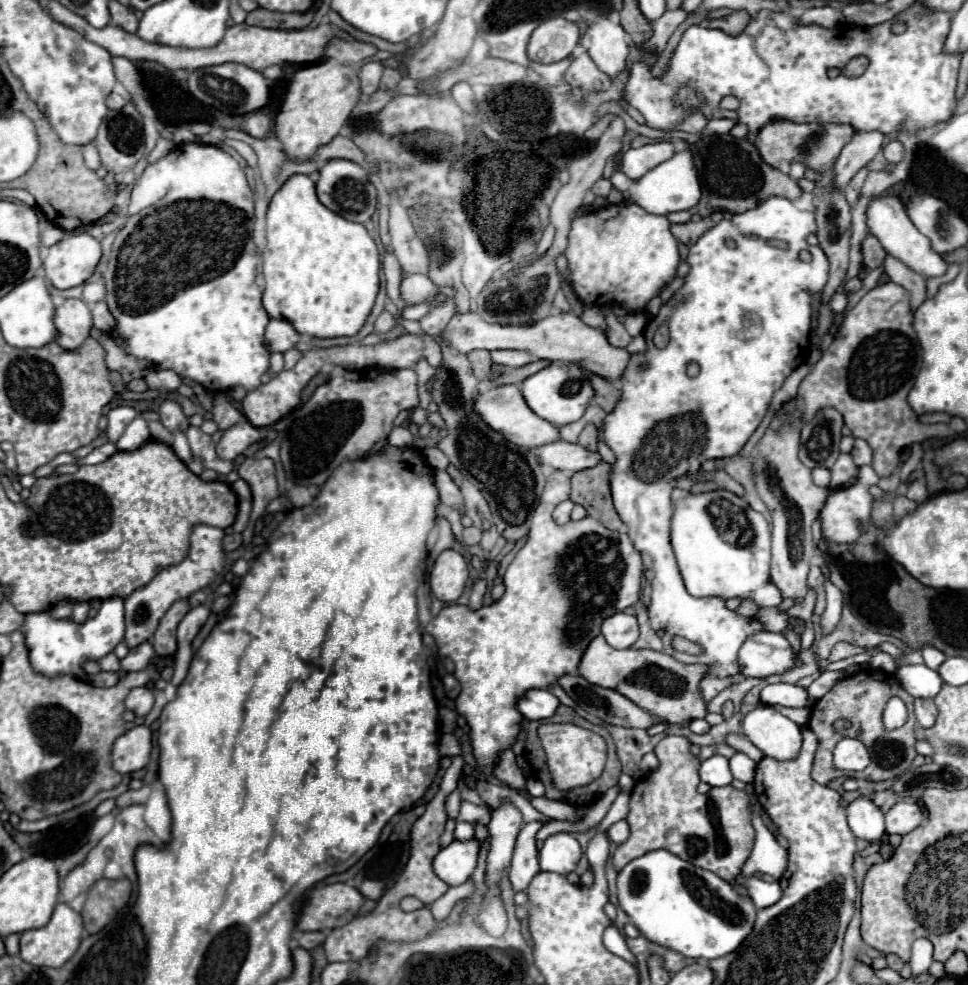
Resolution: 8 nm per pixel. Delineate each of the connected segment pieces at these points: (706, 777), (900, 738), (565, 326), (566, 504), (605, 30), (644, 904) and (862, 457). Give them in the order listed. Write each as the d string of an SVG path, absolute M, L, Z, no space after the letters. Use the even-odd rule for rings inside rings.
M714 754L712 758L704 760L704 764L700 768L700 780L710 786L728 786L732 782L728 758Z
M862 670L858 674L850 674L848 678L840 680L826 696L822 696L812 706L808 726L818 738L818 750L816 750L816 758L814 758L814 766L812 766L814 782L828 784L834 776L856 778L856 780L862 778L862 780L870 780L870 782L884 782L884 780L892 780L892 778L898 778L904 772L908 772L914 758L918 756L918 752L916 752L916 732L914 732L916 730L916 720L914 720L914 714L912 714L912 704L914 704L914 698L910 694L906 694L906 690L902 690L902 686L900 686L900 682L896 680L894 674L886 674L886 672L880 672L880 670ZM892 696L904 698L904 702L910 710L910 720L902 728L888 732L882 724L882 710L884 710L884 704ZM836 720L846 720L850 724L850 728L836 730L834 728ZM846 736L864 742L864 746L870 750L872 764L864 772L834 772L832 750L834 750L836 742L840 742Z
M466 312L466 314L452 316L452 320L446 326L446 338L462 354L468 354L472 350L500 350L500 348L528 350L536 358L580 364L586 370L608 380L618 380L630 358L630 354L624 348L610 346L606 334L600 328L586 326L576 314L548 316L530 326L498 326L486 322L484 318L478 318L478 314L474 312Z
M564 500L564 502L560 502L560 504L554 508L554 514L552 514L554 522L558 522L558 524L566 524L566 522L570 520L570 512L572 512L572 508L574 508L574 502L572 502L572 500Z
M608 18L592 22L582 36L582 46L604 74L616 76L626 68L628 36L620 24Z
M650 850L644 856L630 860L618 872L618 902L620 908L630 916L634 926L648 940L696 960L714 960L734 952L752 932L752 924L756 918L756 906L752 904L752 900L738 896L730 882L722 880L710 870L696 868L694 864L678 858L676 854L670 854L668 850Z
M856 440L856 444L854 444L854 450L850 452L852 454L852 458L854 458L854 462L858 464L858 466L864 466L864 464L872 464L872 450L870 450L870 446L864 442L864 440Z

